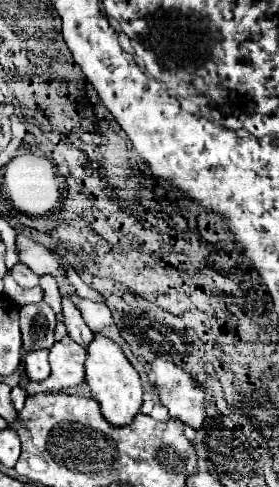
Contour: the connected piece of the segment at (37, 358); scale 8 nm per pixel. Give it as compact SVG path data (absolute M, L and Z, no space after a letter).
M43 350L43 352L27 352L25 370L27 370L29 380L33 380L33 382L45 380L49 376L49 372L51 372L49 362L47 362L47 350Z

